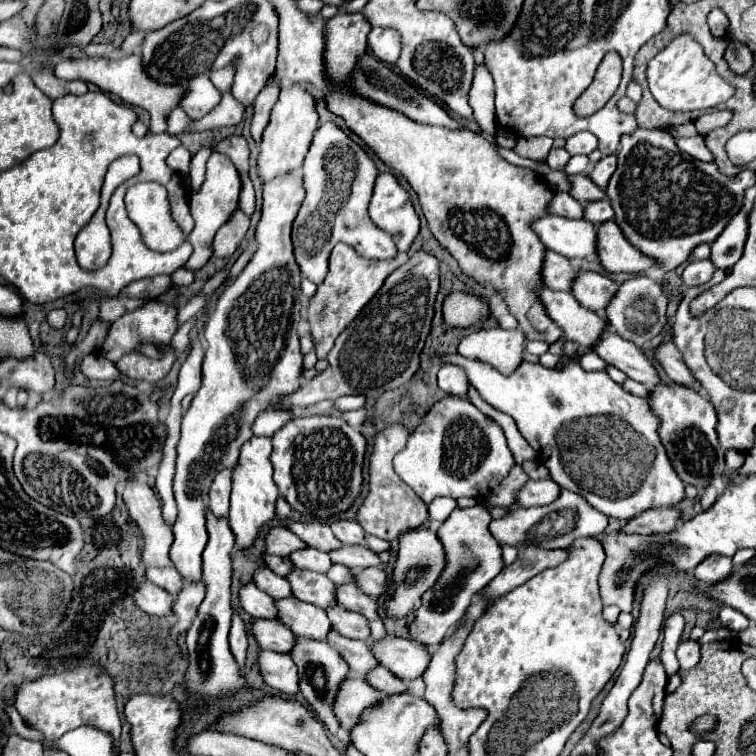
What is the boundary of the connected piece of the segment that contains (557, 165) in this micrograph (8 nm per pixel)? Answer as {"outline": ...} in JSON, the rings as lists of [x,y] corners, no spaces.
{"outline":[[[551,149],[549,155],[547,155],[547,165],[553,169],[553,171],[565,171],[565,165],[569,161],[569,153],[565,149]]]}

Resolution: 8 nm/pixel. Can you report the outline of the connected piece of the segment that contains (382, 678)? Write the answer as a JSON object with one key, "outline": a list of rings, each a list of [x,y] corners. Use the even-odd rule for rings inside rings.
{"outline":[[[375,667],[373,671],[369,671],[369,675],[365,675],[367,683],[375,689],[379,689],[385,695],[395,695],[395,693],[403,693],[407,691],[407,687],[403,685],[401,679],[397,679],[391,671],[387,671],[385,667]]]}

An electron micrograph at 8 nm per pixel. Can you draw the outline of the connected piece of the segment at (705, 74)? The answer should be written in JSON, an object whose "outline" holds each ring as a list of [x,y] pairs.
{"outline":[[[689,35],[675,38],[649,63],[647,81],[657,103],[671,111],[709,109],[733,97],[733,85],[729,85],[725,79],[721,79],[721,75],[717,75],[713,61],[705,57],[703,49]]]}

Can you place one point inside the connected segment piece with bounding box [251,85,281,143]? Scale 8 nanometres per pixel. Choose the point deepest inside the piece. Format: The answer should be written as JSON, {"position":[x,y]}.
{"position":[266,99]}

